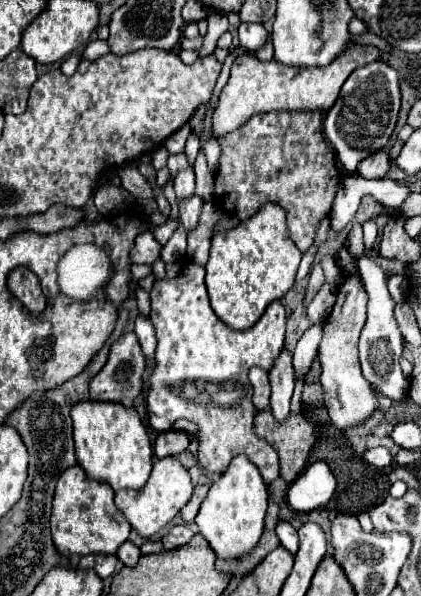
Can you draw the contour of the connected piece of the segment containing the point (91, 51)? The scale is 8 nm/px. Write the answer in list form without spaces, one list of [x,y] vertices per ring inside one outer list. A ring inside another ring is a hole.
[[[93,40],[93,42],[87,44],[87,48],[85,48],[85,52],[83,52],[83,58],[85,58],[85,60],[95,60],[95,58],[105,56],[105,54],[109,54],[107,42],[105,42],[105,40]]]

